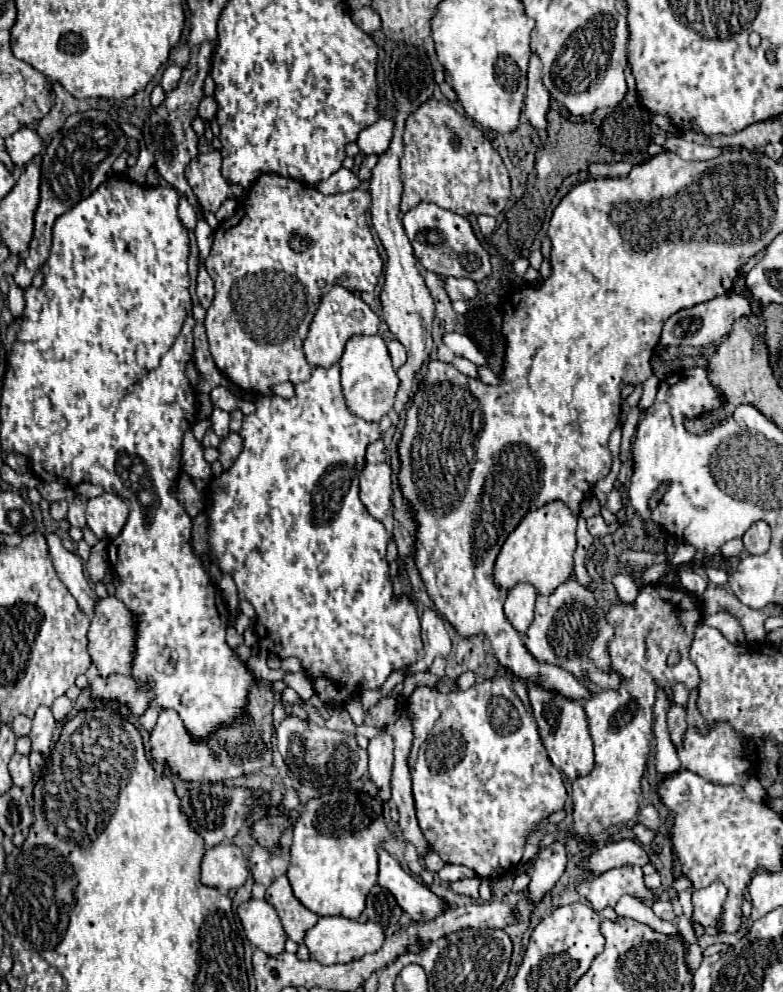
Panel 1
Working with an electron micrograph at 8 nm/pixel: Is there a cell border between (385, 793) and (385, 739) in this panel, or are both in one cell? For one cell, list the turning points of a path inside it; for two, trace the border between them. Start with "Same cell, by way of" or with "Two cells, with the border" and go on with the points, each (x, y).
Same cell, by way of (387, 748)

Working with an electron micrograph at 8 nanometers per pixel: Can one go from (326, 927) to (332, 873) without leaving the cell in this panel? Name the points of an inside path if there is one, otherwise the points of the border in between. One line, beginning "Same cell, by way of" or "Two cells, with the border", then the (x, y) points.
Two cells, with the border (320, 917), (339, 915), (345, 916), (345, 918), (357, 919)

